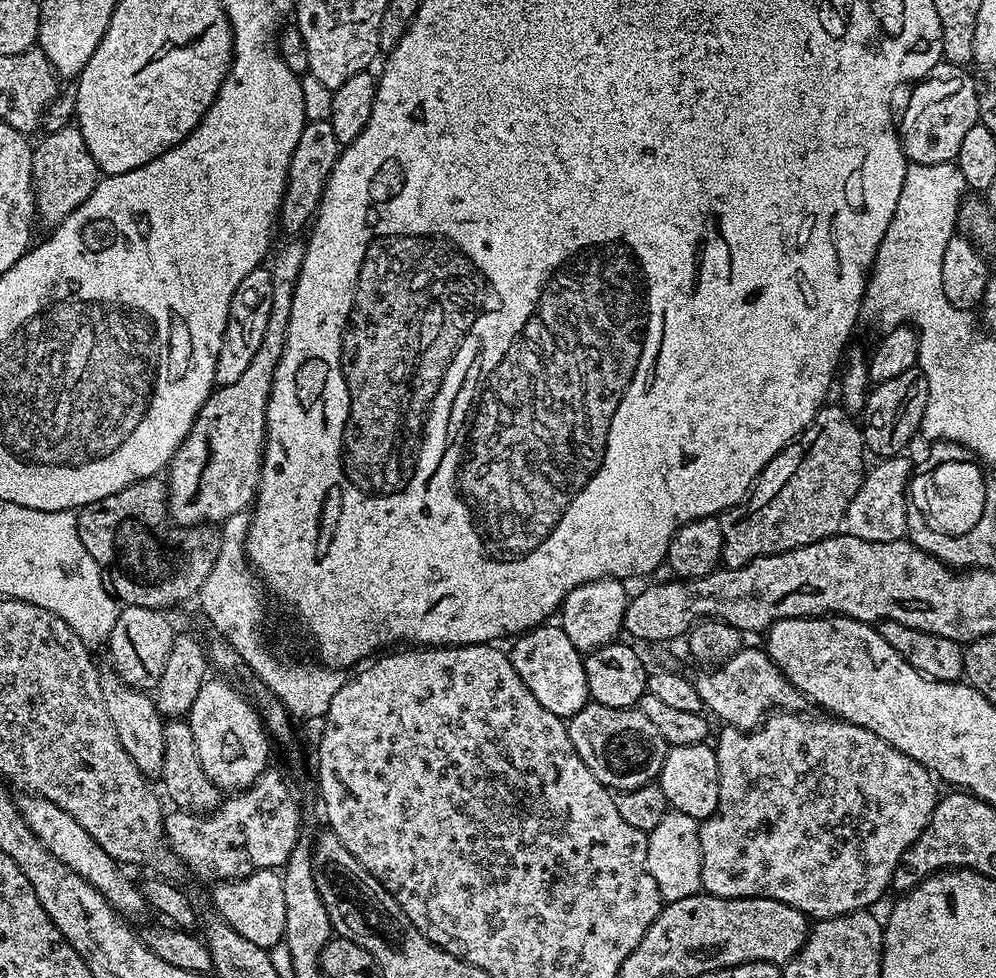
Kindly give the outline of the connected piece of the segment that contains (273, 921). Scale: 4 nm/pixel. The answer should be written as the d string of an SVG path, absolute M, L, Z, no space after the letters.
M275 870L257 871L242 879L217 883L212 900L215 912L228 925L256 946L271 950L283 941L286 924L286 898L283 877Z

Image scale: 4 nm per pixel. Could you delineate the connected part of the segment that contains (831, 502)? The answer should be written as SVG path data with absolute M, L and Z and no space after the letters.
M839 403L831 404L819 408L814 419L799 437L760 471L760 476L743 502L719 513L723 544L722 560L727 567L740 568L759 556L789 552L824 540L828 536L837 535L844 528L846 510L854 494L858 494L858 486L862 486L864 481L866 449L861 425L857 421L855 424L852 421L855 419Z

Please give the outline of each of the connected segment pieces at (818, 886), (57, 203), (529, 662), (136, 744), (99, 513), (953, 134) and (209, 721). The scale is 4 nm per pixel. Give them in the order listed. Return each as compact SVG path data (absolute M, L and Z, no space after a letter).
M788 710L769 715L755 730L721 727L720 737L714 741L718 762L718 806L714 814L700 824L700 887L707 895L722 898L774 898L778 902L786 902L786 906L794 906L794 910L803 912L813 921L849 916L852 912L871 909L871 904L878 903L884 891L889 891L894 870L930 822L938 799L937 781L928 769L862 726L848 724L839 718L807 720L804 716L796 715L800 714Z
M75 126L56 128L49 136L35 141L32 149L32 188L36 191L36 215L47 226L61 224L69 214L78 210L94 190L98 169L80 129Z
M545 622L538 628L530 628L517 635L514 643L516 645L510 648L510 659L514 670L518 670L518 678L526 682L530 694L534 694L534 698L538 698L538 702L542 702L550 714L570 718L589 703L585 657L559 626Z
M115 670L101 671L100 685L102 702L106 702L106 714L110 714L110 722L114 722L114 730L118 730L118 742L122 742L122 750L126 750L130 758L134 758L134 764L145 776L154 778L161 775L166 720L156 709L155 699L147 691L132 688Z
M159 475L134 482L98 502L90 502L76 512L76 525L82 546L98 562L104 584L124 606L169 610L191 596L199 597L202 582L206 582L206 574L210 574L220 549L215 527L185 526L172 521L168 515L168 486Z
M941 62L911 89L913 92L908 96L904 117L898 120L900 144L911 163L946 164L955 161L962 138L966 138L970 126L978 123L980 118L978 84L968 71L959 64Z
M205 679L196 691L186 721L194 736L198 760L209 780L221 791L248 788L267 768L270 737L252 700L224 680Z

